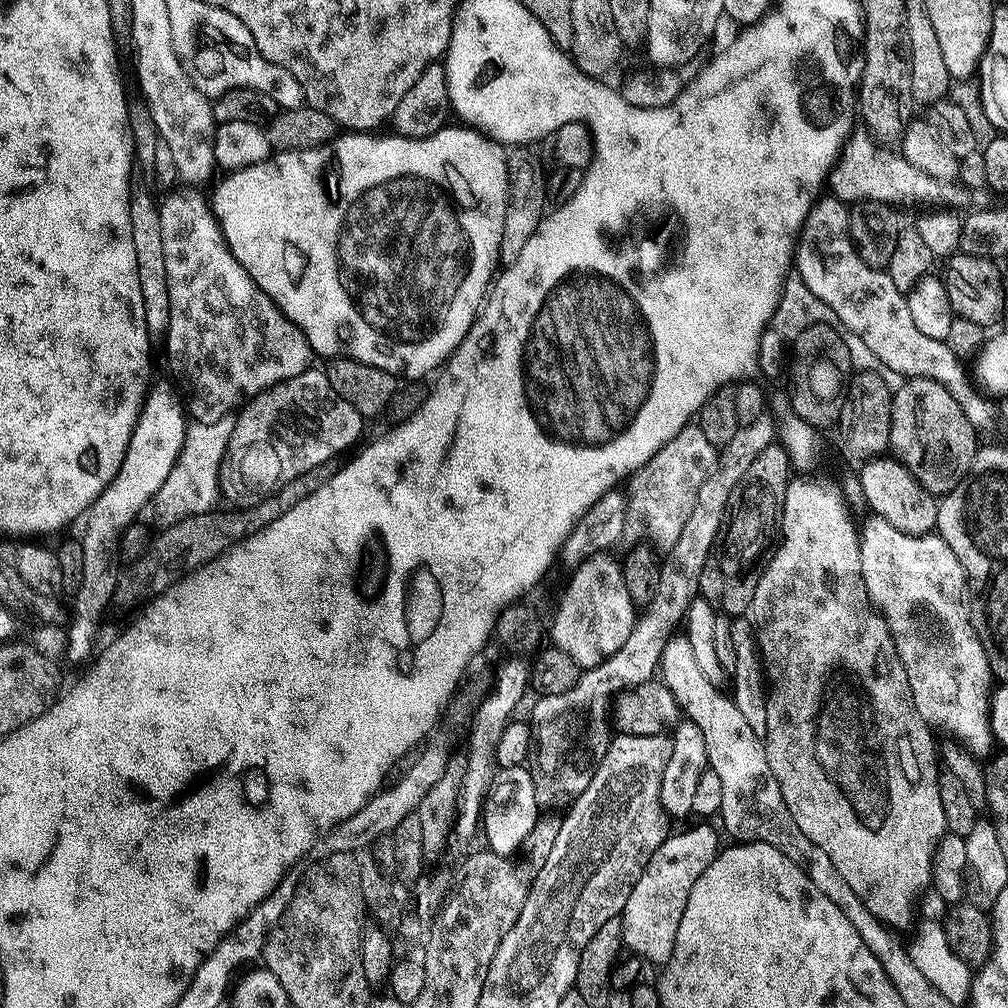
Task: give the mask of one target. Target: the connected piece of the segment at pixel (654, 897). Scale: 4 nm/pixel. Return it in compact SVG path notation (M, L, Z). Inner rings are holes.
M696 824L685 832L673 831L662 846L654 850L618 917L624 931L622 944L627 951L629 948L634 955L649 960L655 966L663 966L669 960L674 950L674 934L678 934L678 922L682 922L682 910L686 910L686 898L702 870L706 870L721 851L721 833L717 832L708 824Z

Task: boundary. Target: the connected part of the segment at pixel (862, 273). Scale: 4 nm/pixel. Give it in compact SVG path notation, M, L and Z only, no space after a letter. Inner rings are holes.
M822 198L817 201L815 207L812 208L812 213L808 215L803 232L798 237L798 247L794 257L795 271L818 298L834 310L839 323L850 329L853 335L861 337L884 368L885 366L890 368L902 378L926 378L946 386L955 402L961 406L972 427L983 430L991 420L994 420L995 405L978 394L971 386L958 360L960 358L949 343L930 338L916 327L910 308L908 308L907 295L898 290L888 272L885 269L871 268L865 262L861 249L857 245L856 248L852 245L852 232L848 229L848 220L850 224L848 208L849 205L845 201L835 198Z

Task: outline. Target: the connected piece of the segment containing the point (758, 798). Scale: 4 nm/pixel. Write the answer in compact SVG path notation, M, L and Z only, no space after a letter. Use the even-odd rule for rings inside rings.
M672 638L662 650L658 669L659 679L674 694L683 715L702 730L702 738L706 742L708 768L718 774L720 783L720 806L718 817L724 823L723 831L736 836L737 841L752 842L766 838L766 844L774 846L790 862L799 868L810 864L808 852L819 850L794 827L786 802L782 798L782 790L778 786L778 778L770 771L770 762L766 762L762 737L754 734L754 729L746 722L742 710L738 710L735 699L728 696L716 684L702 674L698 662L694 662L694 650L687 638Z

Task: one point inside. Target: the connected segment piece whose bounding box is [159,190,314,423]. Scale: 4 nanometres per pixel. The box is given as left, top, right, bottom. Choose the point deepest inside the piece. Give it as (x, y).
(228, 340)

